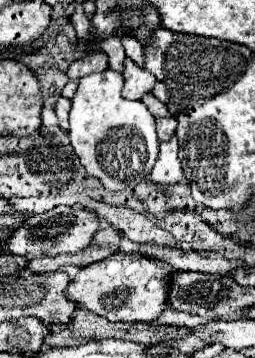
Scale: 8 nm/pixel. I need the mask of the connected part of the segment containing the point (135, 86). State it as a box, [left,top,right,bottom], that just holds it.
[122,58,156,100]

